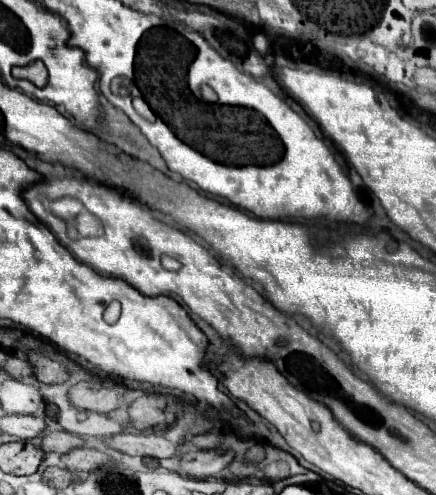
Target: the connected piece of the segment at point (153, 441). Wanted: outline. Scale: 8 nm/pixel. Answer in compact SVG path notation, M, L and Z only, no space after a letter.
M118 434L106 438L106 444L122 454L130 456L152 456L152 458L172 458L178 448L160 434Z

